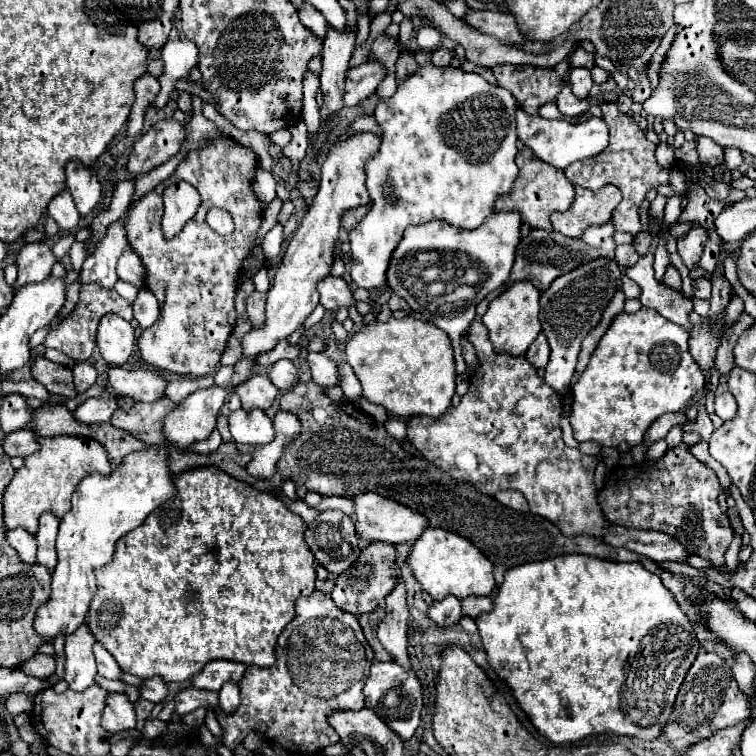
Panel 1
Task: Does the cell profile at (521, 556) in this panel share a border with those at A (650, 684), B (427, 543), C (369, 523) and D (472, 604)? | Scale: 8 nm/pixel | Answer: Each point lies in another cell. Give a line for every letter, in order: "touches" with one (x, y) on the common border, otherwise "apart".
A: touches (562, 555)
B: touches (465, 539)
C: touches (395, 501)
D: apart

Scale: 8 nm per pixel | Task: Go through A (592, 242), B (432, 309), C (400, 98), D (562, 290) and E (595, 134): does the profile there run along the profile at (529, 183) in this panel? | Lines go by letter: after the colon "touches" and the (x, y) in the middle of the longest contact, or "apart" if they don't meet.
A: touches (543, 229)
B: touches (512, 209)
C: touches (513, 182)
D: apart
E: touches (542, 159)

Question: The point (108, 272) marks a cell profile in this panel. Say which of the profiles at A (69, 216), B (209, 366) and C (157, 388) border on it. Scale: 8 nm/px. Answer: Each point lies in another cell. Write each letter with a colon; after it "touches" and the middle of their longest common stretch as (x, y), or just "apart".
A: apart
B: touches (125, 233)
C: apart

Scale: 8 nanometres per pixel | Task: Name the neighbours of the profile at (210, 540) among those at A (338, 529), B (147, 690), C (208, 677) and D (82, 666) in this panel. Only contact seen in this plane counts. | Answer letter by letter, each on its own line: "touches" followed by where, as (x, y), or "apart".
A: touches (308, 545)
B: touches (158, 678)
C: touches (218, 659)
D: touches (90, 630)

